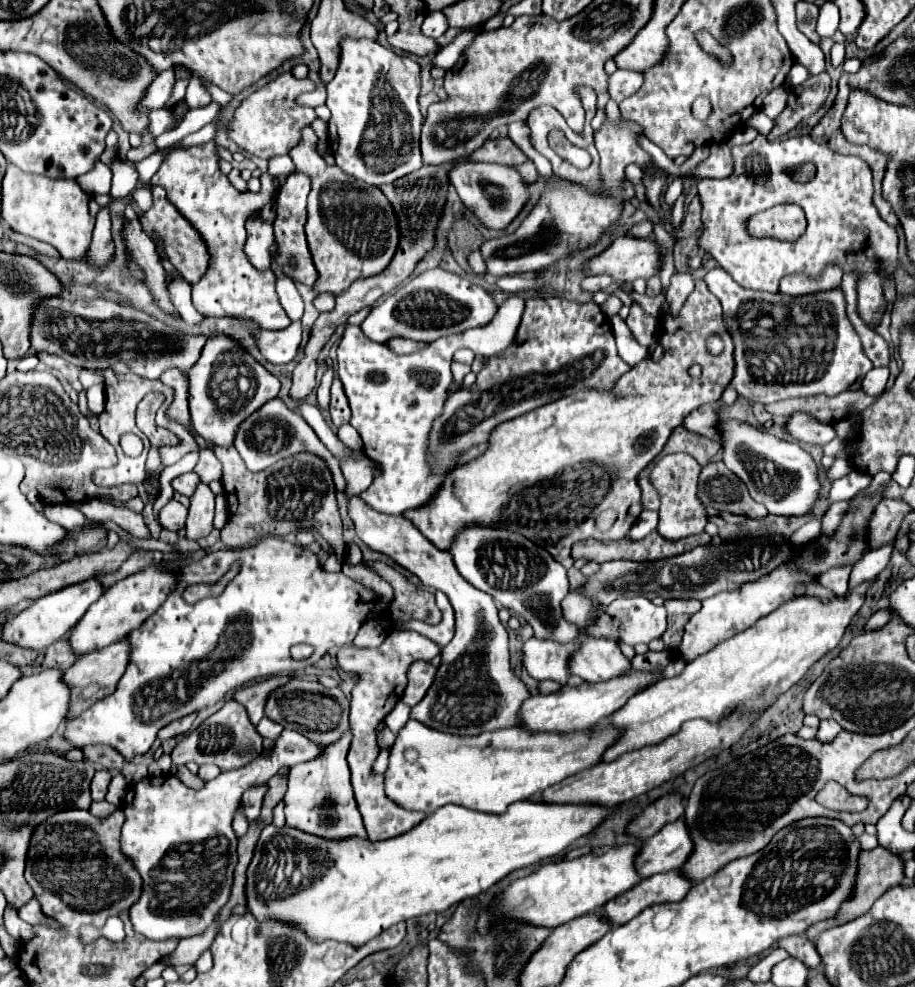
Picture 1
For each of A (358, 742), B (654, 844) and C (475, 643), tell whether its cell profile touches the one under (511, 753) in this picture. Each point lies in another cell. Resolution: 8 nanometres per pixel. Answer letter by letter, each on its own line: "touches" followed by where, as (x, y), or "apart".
A: touches (397, 802)
B: apart
C: touches (477, 734)

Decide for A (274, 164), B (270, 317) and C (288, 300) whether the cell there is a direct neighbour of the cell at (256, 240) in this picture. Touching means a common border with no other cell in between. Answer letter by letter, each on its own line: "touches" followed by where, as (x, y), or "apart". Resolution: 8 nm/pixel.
A: apart
B: touches (245, 252)
C: touches (269, 254)

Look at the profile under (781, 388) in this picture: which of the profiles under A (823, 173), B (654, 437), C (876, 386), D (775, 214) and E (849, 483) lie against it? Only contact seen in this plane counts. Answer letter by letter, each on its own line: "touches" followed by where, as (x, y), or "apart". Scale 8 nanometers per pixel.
A: touches (742, 285)
B: touches (725, 326)
C: touches (865, 375)
D: apart
E: apart

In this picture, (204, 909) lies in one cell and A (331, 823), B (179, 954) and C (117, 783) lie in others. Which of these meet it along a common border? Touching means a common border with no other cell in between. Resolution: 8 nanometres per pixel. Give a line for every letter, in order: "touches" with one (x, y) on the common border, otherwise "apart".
A: touches (308, 759)
B: touches (202, 931)
C: touches (125, 795)

